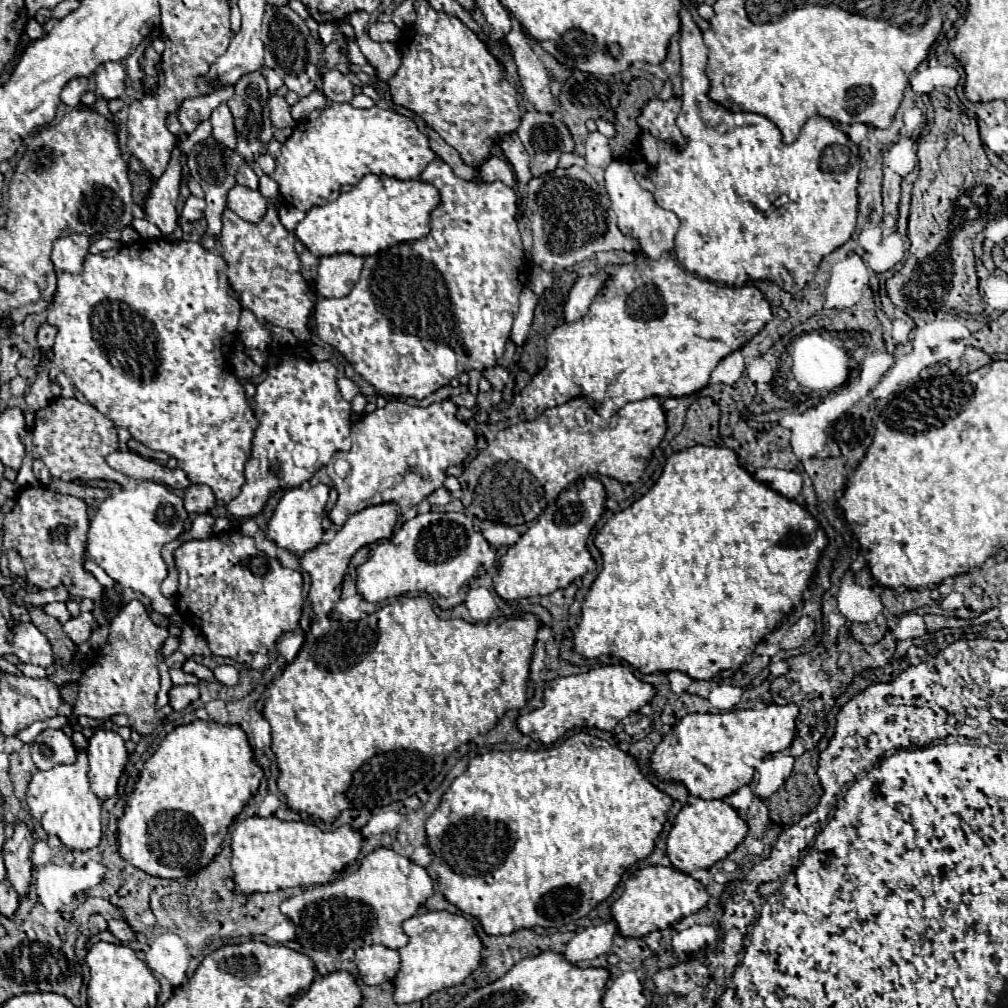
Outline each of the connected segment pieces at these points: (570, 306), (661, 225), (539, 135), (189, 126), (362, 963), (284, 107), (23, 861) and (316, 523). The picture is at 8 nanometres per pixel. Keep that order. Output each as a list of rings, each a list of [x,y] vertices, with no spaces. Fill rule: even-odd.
[[[591,274],[591,276],[577,278],[577,282],[569,292],[569,300],[563,308],[565,322],[575,322],[587,314],[593,298],[597,296],[605,280],[607,280],[607,274]]]
[[[613,160],[605,168],[605,188],[609,192],[611,208],[617,214],[619,228],[625,234],[631,234],[631,236],[635,236],[639,240],[644,254],[647,254],[653,260],[657,260],[663,252],[673,250],[673,240],[675,240],[675,234],[679,230],[679,218],[673,212],[657,206],[653,194],[639,186],[639,182],[635,180],[635,176],[633,176],[627,162]]]
[[[527,112],[517,128],[517,134],[531,156],[533,176],[553,172],[563,152],[573,152],[573,138],[567,126],[553,114]]]
[[[233,84],[229,86],[223,86],[223,88],[217,88],[217,92],[209,94],[209,96],[199,96],[199,98],[189,98],[181,104],[177,116],[179,116],[179,122],[183,124],[185,132],[191,134],[197,124],[205,118],[211,116],[211,112],[221,104],[221,102],[227,102],[229,98],[233,96]]]
[[[381,944],[359,948],[355,952],[353,962],[357,964],[357,968],[363,976],[363,982],[369,986],[393,980],[401,966],[399,952],[389,950],[387,946],[381,946]]]
[[[271,96],[269,110],[271,110],[271,122],[275,128],[293,128],[295,126],[295,120],[291,118],[291,108],[283,96]]]
[[[15,824],[11,838],[5,842],[3,858],[7,866],[7,880],[17,890],[21,898],[29,894],[31,886],[31,852],[33,852],[33,832],[25,824]]]
[[[317,484],[317,486],[299,486],[299,488],[293,488],[289,490],[277,504],[271,520],[269,520],[269,538],[293,552],[293,554],[303,554],[311,548],[315,548],[321,538],[323,538],[323,516],[325,516],[325,504],[327,504],[327,498],[329,498],[329,488],[325,484]]]

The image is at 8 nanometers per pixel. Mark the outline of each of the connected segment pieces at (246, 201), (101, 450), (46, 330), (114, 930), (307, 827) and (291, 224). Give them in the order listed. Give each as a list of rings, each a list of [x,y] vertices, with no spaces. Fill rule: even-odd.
[[[233,186],[227,194],[227,206],[245,222],[257,224],[267,212],[267,200],[261,192],[253,192],[245,186]]]
[[[55,398],[47,408],[37,410],[35,414],[33,458],[41,460],[53,478],[67,482],[101,478],[125,486],[129,478],[105,462],[105,456],[113,450],[117,450],[117,430],[113,422],[91,404],[81,404],[75,398]]]
[[[47,322],[41,324],[41,328],[39,328],[39,332],[37,332],[37,344],[39,344],[41,352],[47,352],[47,350],[53,348],[55,334],[57,334],[57,330],[55,330],[51,324],[47,324]]]
[[[109,920],[109,930],[115,938],[119,938],[123,944],[135,940],[135,932],[131,930],[131,926],[125,920]]]
[[[277,816],[261,818],[245,818],[239,822],[233,832],[231,832],[231,848],[233,848],[233,858],[231,858],[231,868],[235,872],[235,886],[239,894],[251,894],[251,892],[275,892],[281,888],[295,888],[295,886],[311,886],[311,884],[325,884],[333,882],[335,878],[341,876],[341,872],[349,866],[355,864],[359,852],[363,846],[363,836],[359,830],[351,828],[349,824],[323,832],[313,824],[307,822],[285,822],[279,820]]]
[[[281,206],[281,208],[279,208],[279,218],[281,218],[281,224],[283,224],[289,232],[293,232],[295,226],[305,218],[305,212],[297,210],[295,206]]]

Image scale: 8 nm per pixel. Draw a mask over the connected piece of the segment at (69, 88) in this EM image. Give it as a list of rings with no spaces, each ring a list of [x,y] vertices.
[[[75,78],[75,80],[67,82],[61,92],[61,102],[67,106],[79,106],[81,94],[87,90],[87,86],[89,86],[87,78]]]

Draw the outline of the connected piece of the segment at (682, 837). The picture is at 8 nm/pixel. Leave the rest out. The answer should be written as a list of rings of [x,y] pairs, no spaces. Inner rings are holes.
[[[699,798],[677,814],[677,820],[667,838],[667,856],[671,866],[685,874],[691,874],[699,868],[711,868],[715,862],[727,858],[743,842],[747,830],[747,822],[725,800]]]

